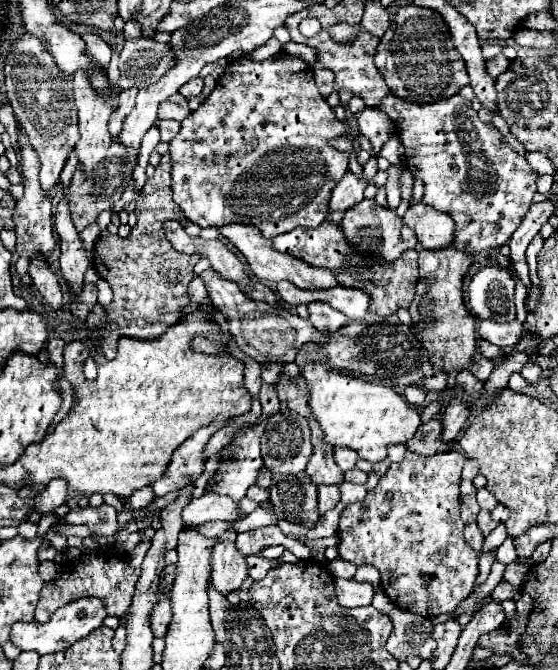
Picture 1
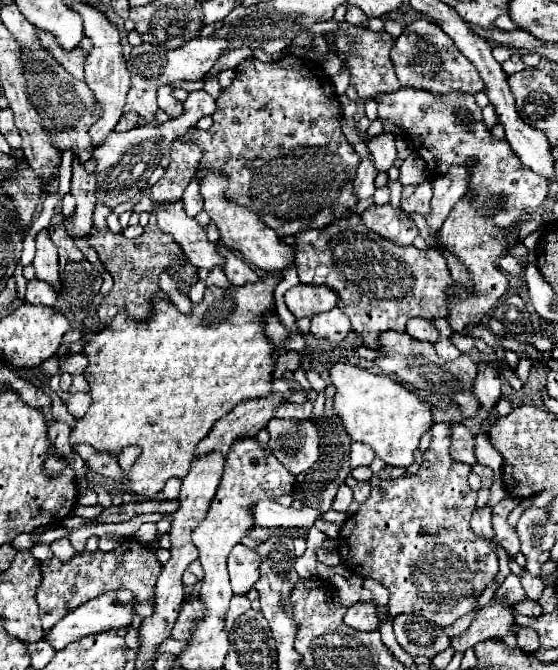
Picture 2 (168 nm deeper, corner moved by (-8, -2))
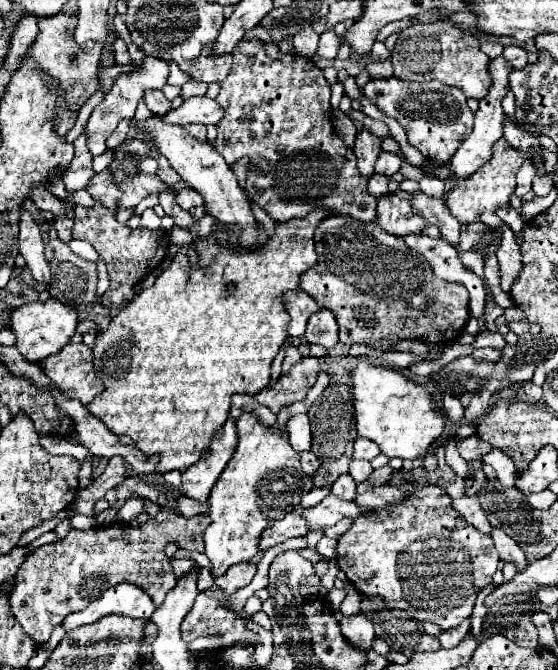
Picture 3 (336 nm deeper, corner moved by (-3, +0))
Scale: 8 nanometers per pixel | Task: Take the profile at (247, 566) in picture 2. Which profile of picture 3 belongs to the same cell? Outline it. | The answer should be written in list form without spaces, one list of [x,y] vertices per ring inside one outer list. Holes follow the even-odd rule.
[[[245,560],[245,562],[239,562],[239,564],[231,566],[221,578],[215,578],[215,584],[221,590],[225,590],[227,594],[233,594],[235,590],[247,586],[253,580],[255,572],[257,572],[257,564]]]

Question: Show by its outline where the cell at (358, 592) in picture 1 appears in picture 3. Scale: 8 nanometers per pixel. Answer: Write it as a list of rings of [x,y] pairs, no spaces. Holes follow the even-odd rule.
[[[355,614],[355,616],[343,616],[341,620],[341,632],[349,642],[355,642],[357,646],[369,650],[371,640],[375,638],[375,626],[369,618]]]

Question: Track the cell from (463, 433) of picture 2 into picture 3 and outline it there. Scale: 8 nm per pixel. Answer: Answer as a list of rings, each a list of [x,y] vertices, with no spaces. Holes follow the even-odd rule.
[[[469,436],[463,440],[457,440],[457,450],[459,450],[463,460],[471,462],[471,460],[477,460],[483,454],[487,454],[491,450],[491,444],[483,442],[479,436]]]

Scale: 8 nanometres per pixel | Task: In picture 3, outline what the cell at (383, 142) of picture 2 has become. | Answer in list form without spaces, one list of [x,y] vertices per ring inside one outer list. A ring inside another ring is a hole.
[[[381,152],[375,164],[375,172],[377,174],[385,174],[385,176],[393,176],[401,166],[401,158],[393,152]]]

